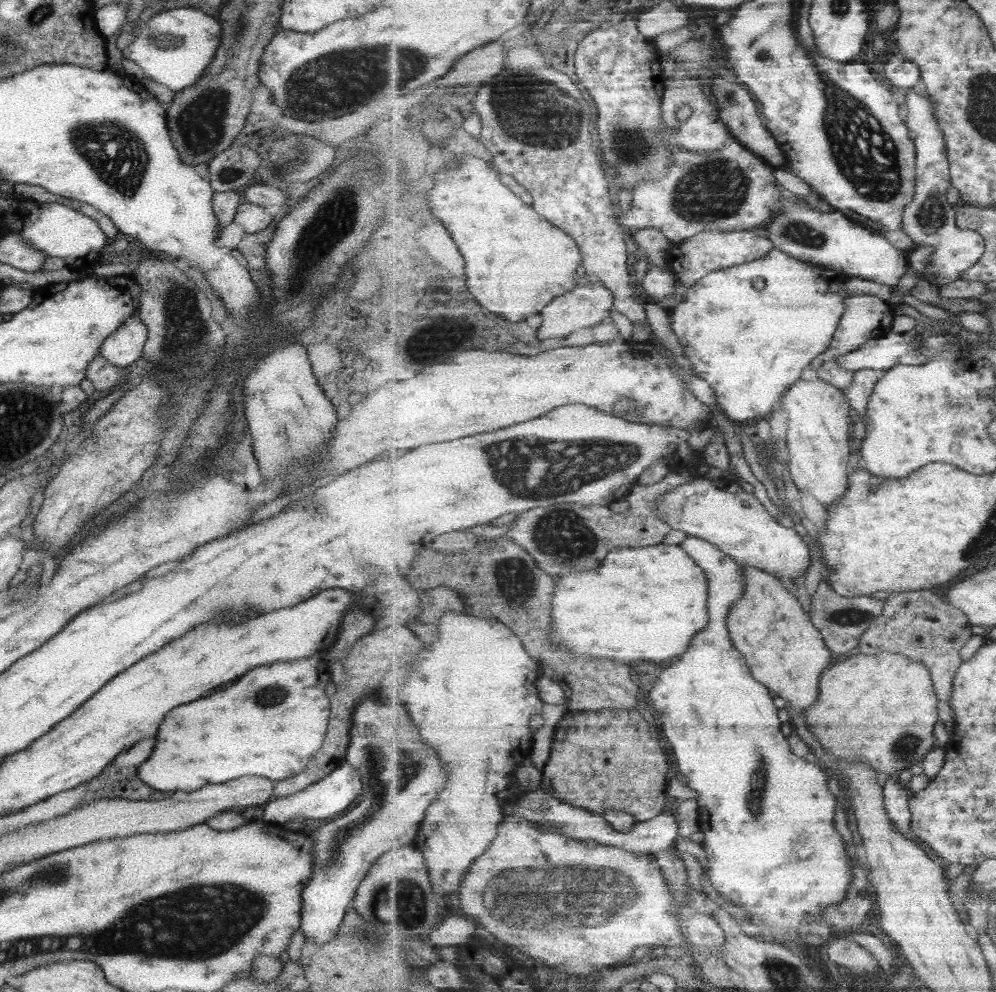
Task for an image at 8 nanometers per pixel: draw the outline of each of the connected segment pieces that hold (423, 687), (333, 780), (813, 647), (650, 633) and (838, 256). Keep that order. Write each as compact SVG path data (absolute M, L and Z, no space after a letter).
M447 610L439 625L441 640L427 646L421 656L412 663L415 672L407 675L407 684L401 692L385 694L383 704L403 704L410 717L421 730L421 736L443 758L449 774L447 788L439 794L439 800L427 809L427 820L420 824L416 846L427 856L431 881L436 892L451 894L460 890L469 866L483 856L499 834L503 812L509 794L517 794L514 770L517 764L529 759L534 746L531 719L541 715L546 702L539 696L538 678L542 676L541 662L531 656L523 641L506 624L494 616L475 616L469 610Z
M344 760L339 768L331 771L321 780L314 781L303 790L286 797L276 797L268 801L262 812L264 822L289 822L289 820L323 820L331 818L335 814L341 814L343 810L351 808L356 803L362 791L362 784L359 775Z
M744 565L746 569L746 592L742 599L731 607L728 624L730 637L735 640L735 648L743 653L750 665L754 678L763 685L767 685L775 696L789 702L789 712L804 712L818 700L822 674L835 662L835 654L823 642L821 632L809 619L809 613L801 609L801 604L781 582L771 573L761 572L760 568Z
M681 545L623 546L607 555L599 572L575 572L559 580L553 598L553 636L559 646L563 644L581 657L631 663L653 660L659 664L678 660L688 651L694 636L709 624L709 598L706 572Z
M799 199L799 203L793 203L786 211L780 210L781 216L767 225L768 238L775 240L774 248L845 276L872 280L892 288L909 272L910 253L895 248L883 235L857 224L842 212L820 212Z

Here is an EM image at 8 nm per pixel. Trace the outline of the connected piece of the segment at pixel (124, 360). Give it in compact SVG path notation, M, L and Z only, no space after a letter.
M137 314L129 315L102 340L98 353L107 362L122 369L142 356L146 336L147 329Z

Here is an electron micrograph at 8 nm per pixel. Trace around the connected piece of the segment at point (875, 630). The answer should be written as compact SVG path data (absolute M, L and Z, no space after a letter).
M927 588L894 592L885 602L883 616L875 620L863 634L856 651L865 654L879 654L882 650L899 652L922 662L930 668L938 697L949 701L957 671L963 664L959 652L973 636L973 624L969 617L963 610L953 606L947 597L938 596L935 591Z

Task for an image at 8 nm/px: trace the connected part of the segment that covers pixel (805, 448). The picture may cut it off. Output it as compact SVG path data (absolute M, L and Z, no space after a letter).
M818 377L816 380L801 379L783 395L781 407L787 414L787 447L790 455L787 463L790 467L789 476L793 480L796 488L810 490L810 493L829 511L832 504L842 500L844 494L849 490L850 468L849 456L855 450L855 445L849 440L852 430L853 414L851 401L843 395L843 390L825 379Z

